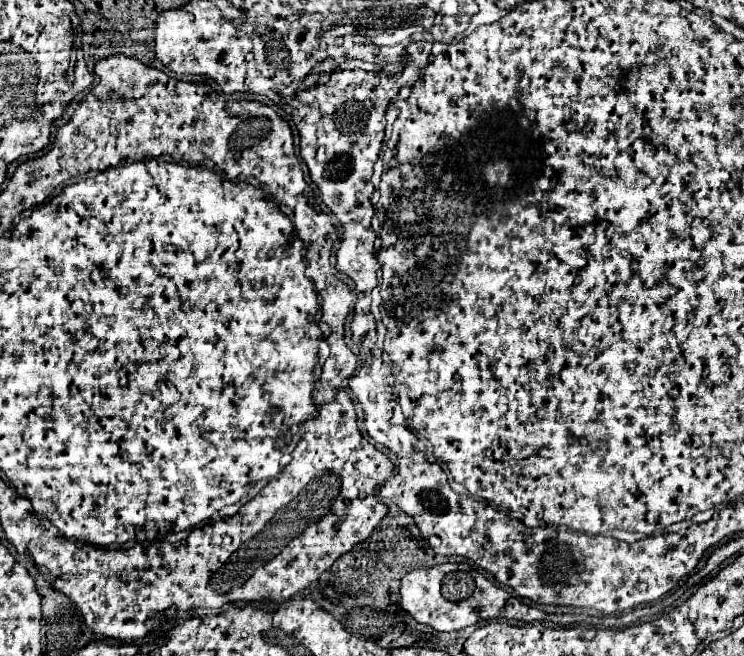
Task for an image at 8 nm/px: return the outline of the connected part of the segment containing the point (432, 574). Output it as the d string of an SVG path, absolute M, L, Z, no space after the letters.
M444 563L430 569L416 569L410 571L402 579L400 587L400 603L402 609L408 611L418 623L430 625L436 631L458 631L468 625L474 625L478 621L488 619L516 619L516 621L552 621L558 625L572 625L572 623L590 623L596 625L596 617L588 615L550 615L536 607L524 605L516 597L508 595L502 587L488 581L484 575L480 575L474 567L468 563Z

